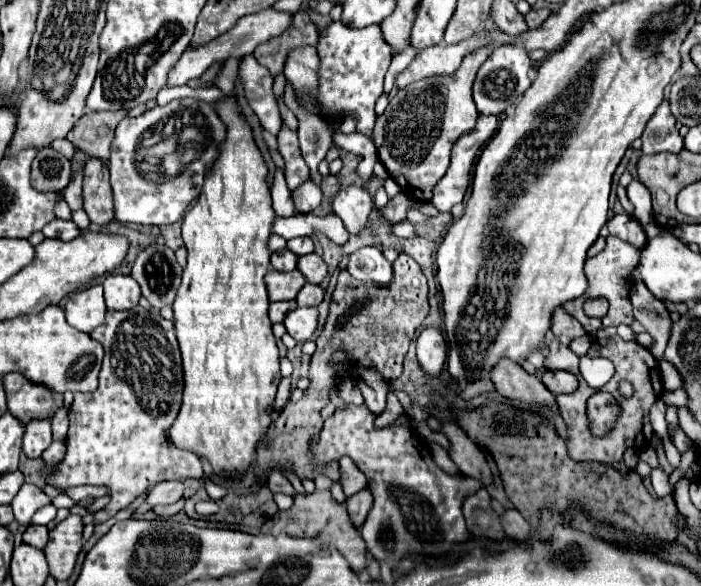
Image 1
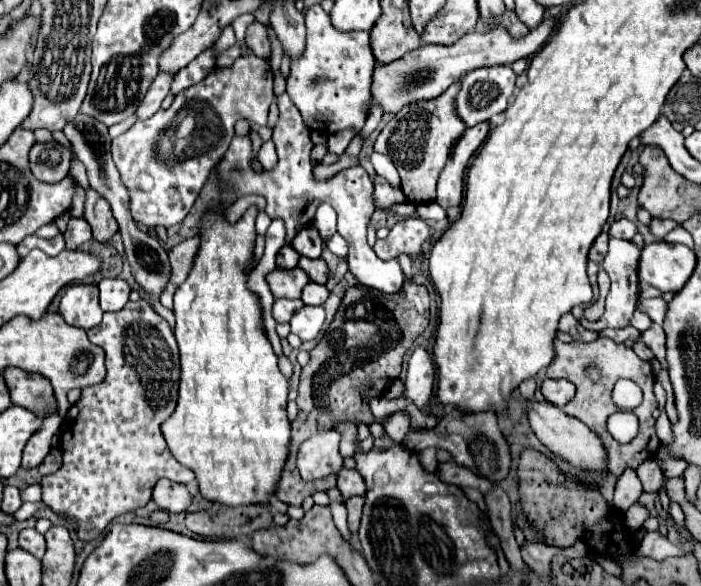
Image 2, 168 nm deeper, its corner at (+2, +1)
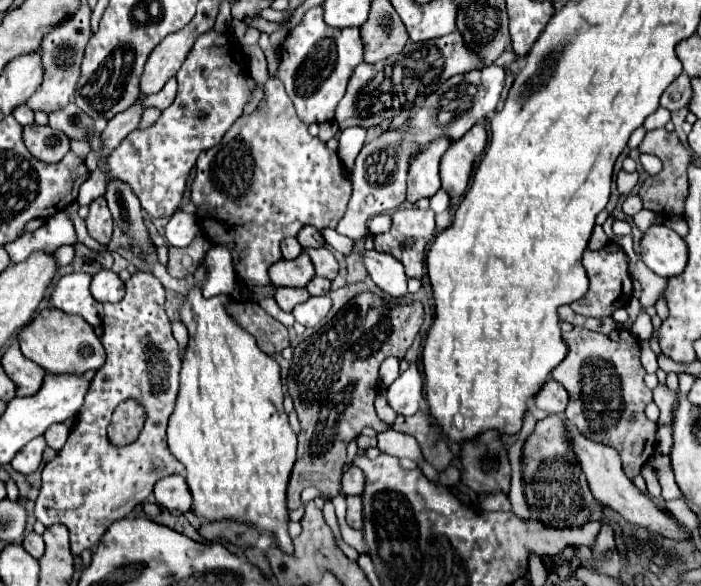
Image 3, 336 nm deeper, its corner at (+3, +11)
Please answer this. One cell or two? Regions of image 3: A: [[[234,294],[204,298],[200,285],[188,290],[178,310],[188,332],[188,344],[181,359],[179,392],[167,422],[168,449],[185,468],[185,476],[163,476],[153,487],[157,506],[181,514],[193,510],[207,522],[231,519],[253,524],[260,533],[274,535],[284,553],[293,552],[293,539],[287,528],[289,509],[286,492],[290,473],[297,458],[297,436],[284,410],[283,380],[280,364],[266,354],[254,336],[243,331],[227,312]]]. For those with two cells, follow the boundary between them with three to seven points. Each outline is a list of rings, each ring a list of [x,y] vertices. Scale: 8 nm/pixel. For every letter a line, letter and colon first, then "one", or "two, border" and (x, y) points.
A: two, border (185, 476), (184, 479), (191, 495), (191, 509)

